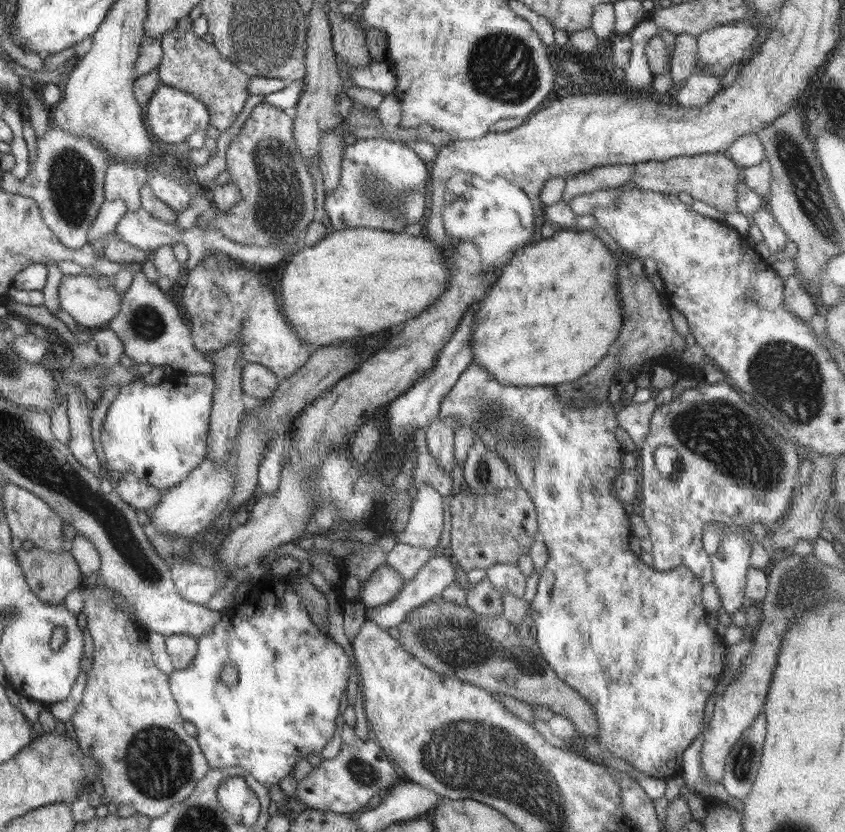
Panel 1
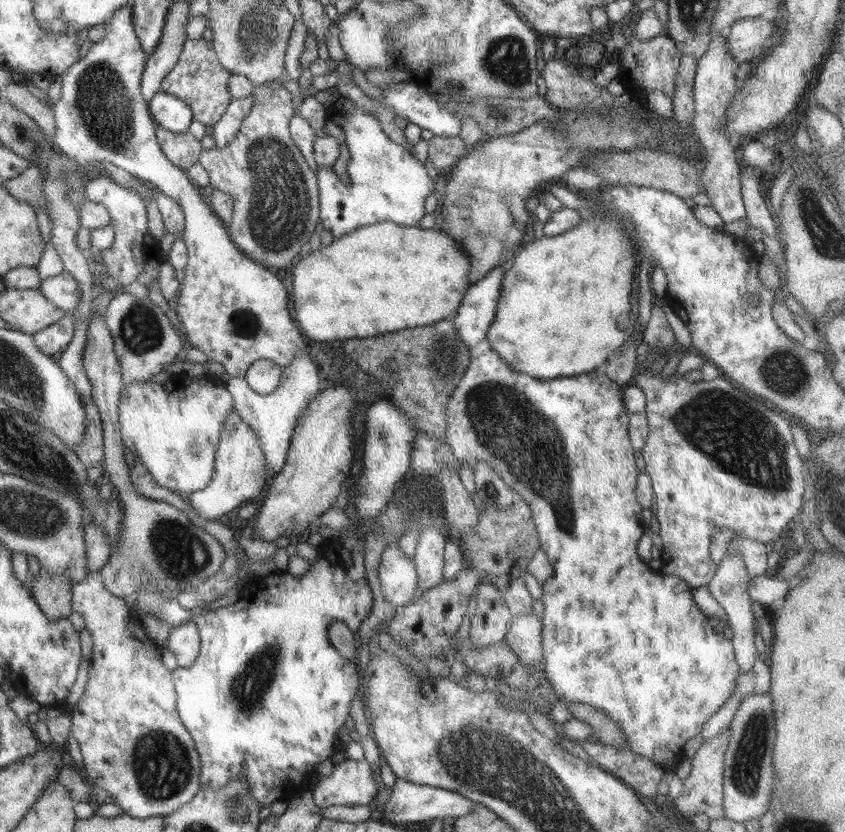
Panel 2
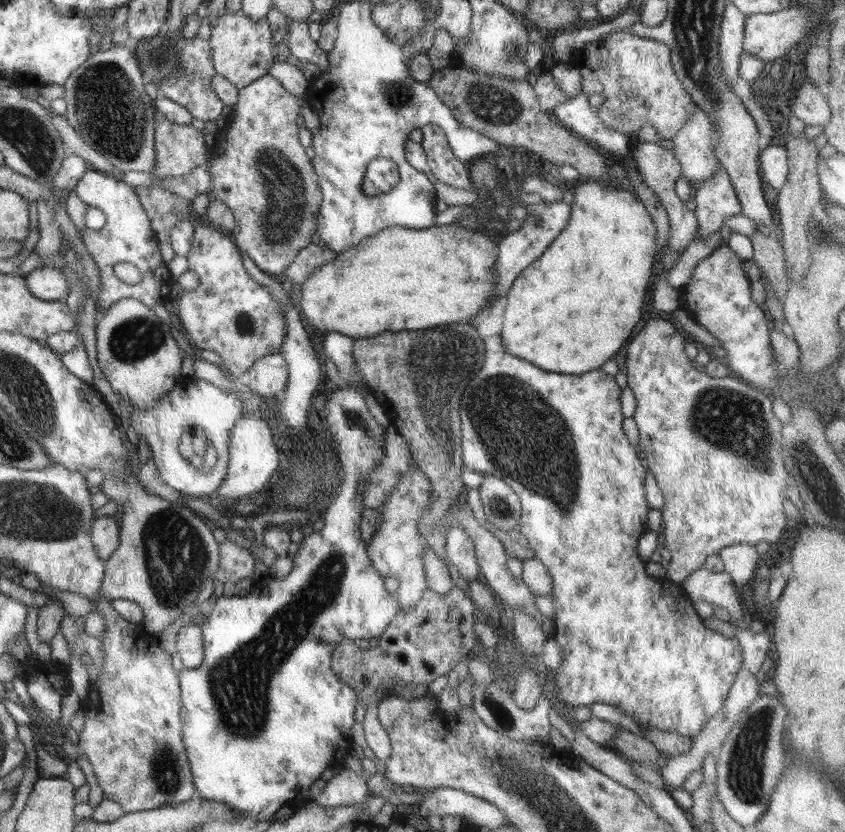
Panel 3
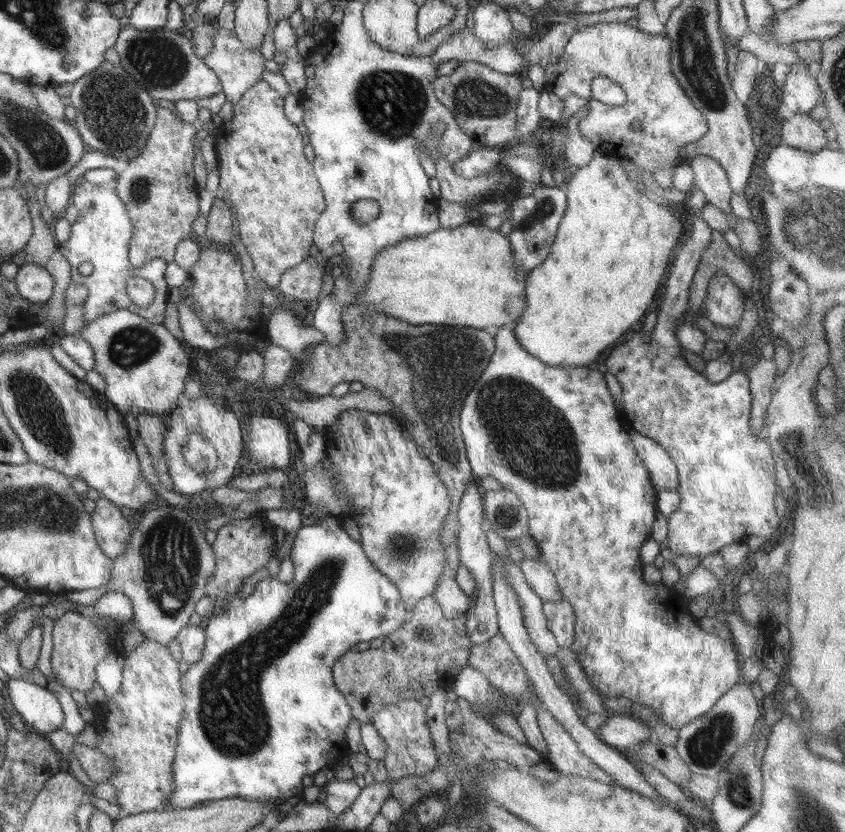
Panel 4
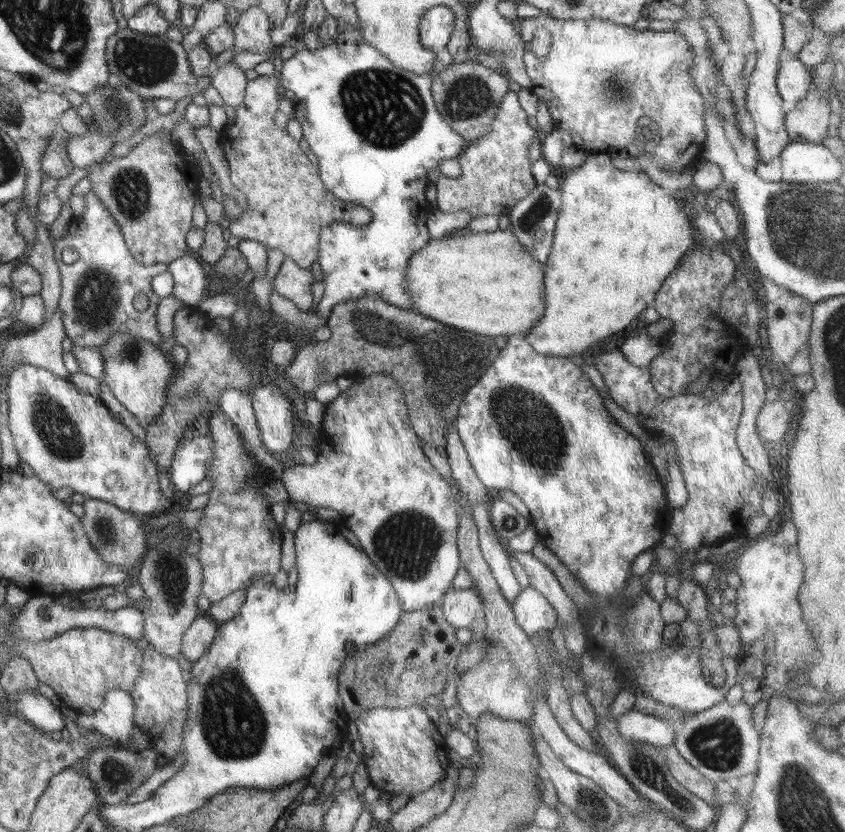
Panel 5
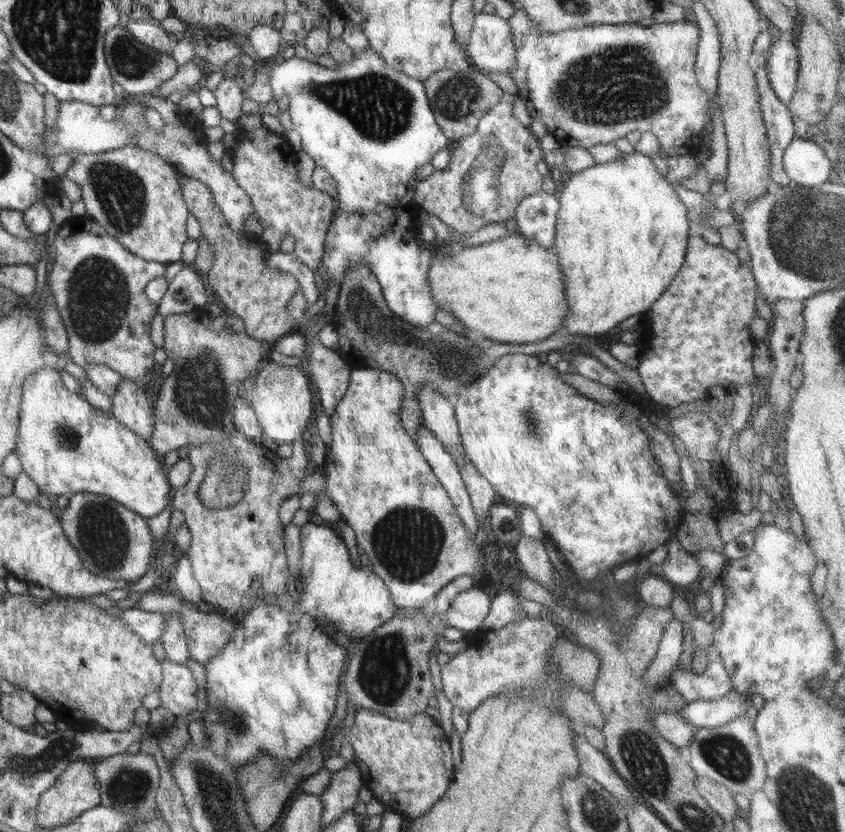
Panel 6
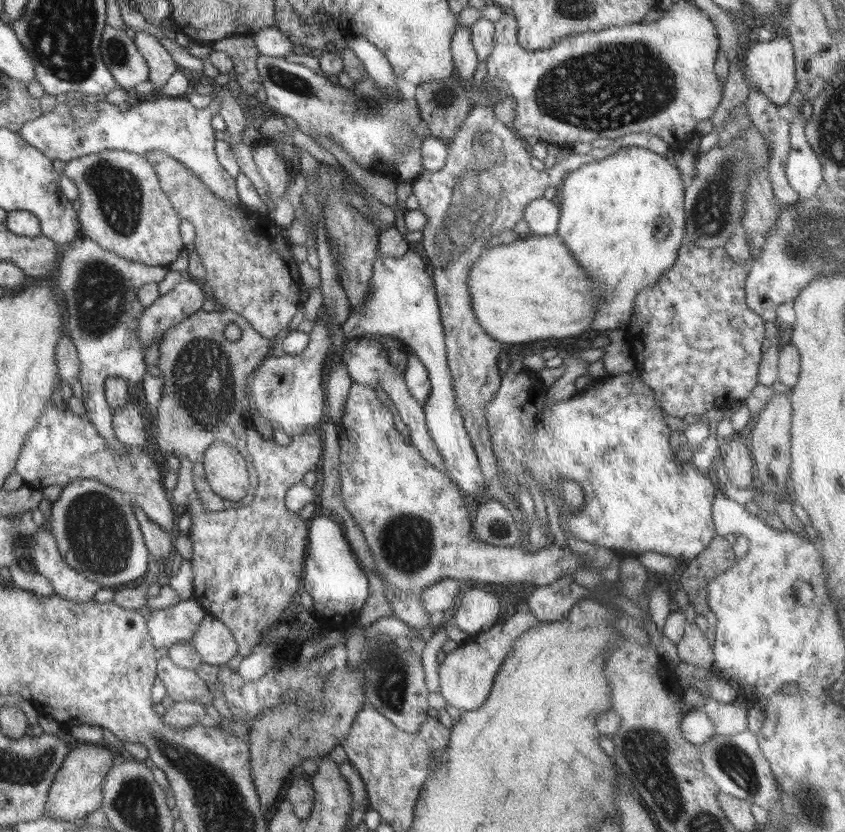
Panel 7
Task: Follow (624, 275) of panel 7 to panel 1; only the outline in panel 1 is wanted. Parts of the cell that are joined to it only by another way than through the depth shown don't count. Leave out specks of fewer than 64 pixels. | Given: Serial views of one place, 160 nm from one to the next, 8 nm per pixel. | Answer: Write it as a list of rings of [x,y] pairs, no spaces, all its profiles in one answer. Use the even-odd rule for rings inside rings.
[[[572,228],[557,229],[550,238],[542,238],[536,243],[522,247],[516,251],[511,262],[505,266],[496,283],[489,286],[486,296],[477,302],[475,306],[476,315],[474,315],[473,329],[473,362],[483,366],[490,378],[496,379],[496,382],[503,383],[504,386],[546,386],[556,387],[560,384],[570,383],[584,376],[589,370],[592,370],[612,350],[620,326],[622,326],[622,310],[620,310],[620,296],[616,288],[616,258],[612,256],[606,244],[599,236],[590,231],[578,233]]]

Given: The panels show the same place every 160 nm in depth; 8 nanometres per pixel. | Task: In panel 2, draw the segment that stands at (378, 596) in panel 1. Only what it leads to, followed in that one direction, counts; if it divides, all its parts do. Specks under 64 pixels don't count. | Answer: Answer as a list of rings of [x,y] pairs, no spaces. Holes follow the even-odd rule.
[[[398,542],[385,547],[377,573],[389,605],[401,608],[411,602],[416,594],[419,578],[414,561],[403,553]]]

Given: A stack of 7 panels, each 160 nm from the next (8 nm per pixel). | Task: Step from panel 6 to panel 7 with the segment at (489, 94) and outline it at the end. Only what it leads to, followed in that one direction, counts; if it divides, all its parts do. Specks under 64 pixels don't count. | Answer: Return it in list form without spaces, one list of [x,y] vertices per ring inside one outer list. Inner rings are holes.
[[[457,75],[448,77],[446,80],[433,80],[418,85],[415,93],[415,101],[421,118],[427,122],[428,134],[434,138],[445,141],[451,139],[459,126],[463,124],[468,113],[474,108],[472,85]]]

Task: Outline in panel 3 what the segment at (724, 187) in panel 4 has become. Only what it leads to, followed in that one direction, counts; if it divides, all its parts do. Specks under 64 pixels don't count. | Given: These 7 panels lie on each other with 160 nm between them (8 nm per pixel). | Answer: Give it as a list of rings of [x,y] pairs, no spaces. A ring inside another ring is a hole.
[[[695,104],[693,114],[685,120],[677,135],[672,138],[675,146],[673,153],[682,167],[681,176],[686,177],[694,185],[709,180],[719,170],[711,130],[711,120]]]

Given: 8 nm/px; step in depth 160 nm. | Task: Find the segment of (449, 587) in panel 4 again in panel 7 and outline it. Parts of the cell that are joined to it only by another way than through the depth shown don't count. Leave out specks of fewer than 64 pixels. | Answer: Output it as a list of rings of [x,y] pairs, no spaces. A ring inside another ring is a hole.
[[[478,585],[468,589],[458,604],[453,614],[454,622],[471,636],[488,632],[501,616],[498,597]]]

